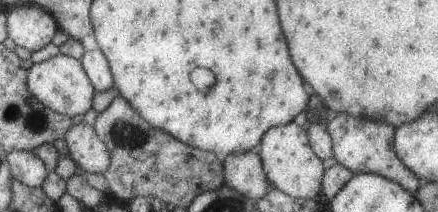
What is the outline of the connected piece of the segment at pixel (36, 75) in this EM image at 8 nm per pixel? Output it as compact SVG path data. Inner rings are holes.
M60 53L46 61L33 64L27 70L27 85L29 91L45 106L56 112L73 117L76 114L86 114L92 109L92 98L96 89L92 86L83 64L74 57Z

